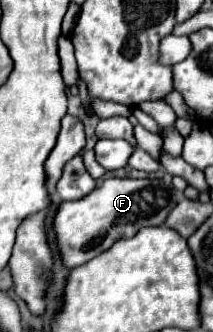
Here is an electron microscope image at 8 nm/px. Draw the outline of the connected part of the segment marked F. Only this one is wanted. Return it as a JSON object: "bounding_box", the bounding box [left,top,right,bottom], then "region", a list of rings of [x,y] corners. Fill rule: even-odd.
{"bounding_box":[54,179,178,267],"region":[[[106,179],[84,199],[60,203],[54,217],[54,229],[64,265],[78,267],[94,259],[108,251],[118,239],[134,237],[142,225],[164,225],[176,203],[178,191],[172,185],[164,185],[162,179]]]}

